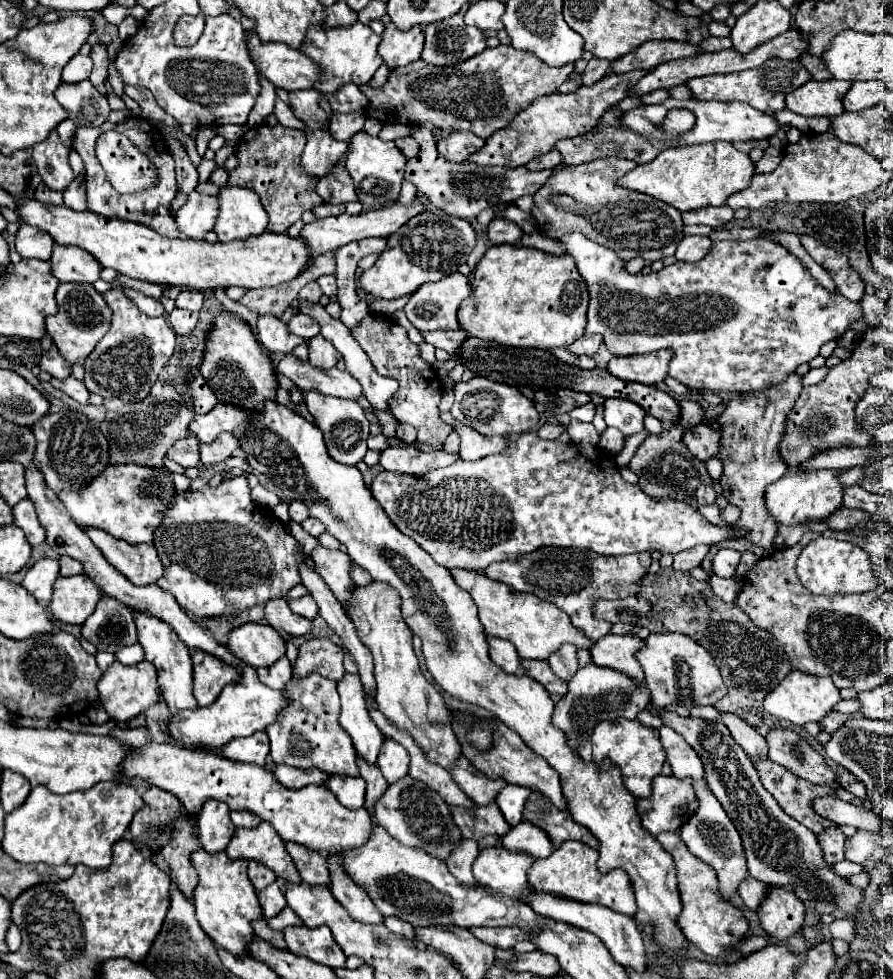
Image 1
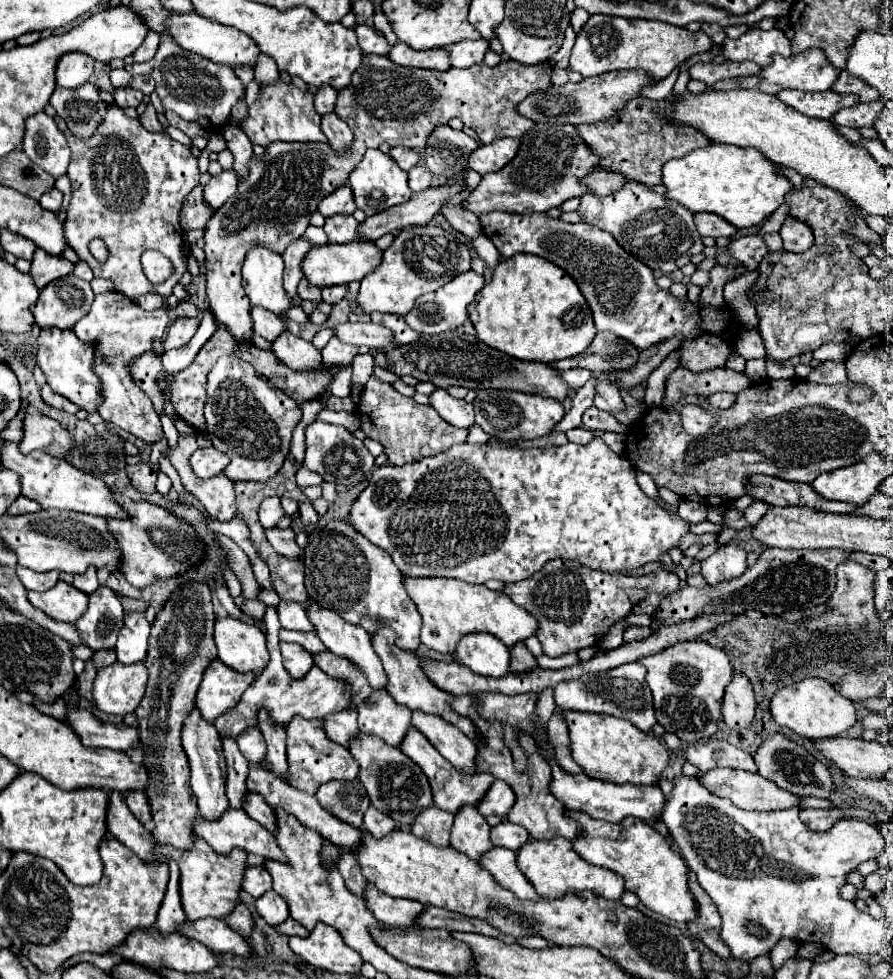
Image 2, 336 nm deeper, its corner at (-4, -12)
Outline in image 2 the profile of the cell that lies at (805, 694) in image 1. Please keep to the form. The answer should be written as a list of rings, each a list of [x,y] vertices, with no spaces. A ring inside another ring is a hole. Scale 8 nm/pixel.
[[[806,678],[780,688],[770,702],[770,714],[776,724],[786,726],[806,738],[834,738],[852,728],[856,722],[854,702],[844,698],[828,680],[822,678]]]

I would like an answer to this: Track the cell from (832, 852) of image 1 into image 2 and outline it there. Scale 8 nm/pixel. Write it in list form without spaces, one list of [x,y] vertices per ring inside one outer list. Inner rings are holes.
[[[828,808],[828,810],[800,810],[800,820],[816,832],[826,832],[830,830],[838,820],[842,818],[868,818],[871,813],[867,810],[856,808],[839,809]]]

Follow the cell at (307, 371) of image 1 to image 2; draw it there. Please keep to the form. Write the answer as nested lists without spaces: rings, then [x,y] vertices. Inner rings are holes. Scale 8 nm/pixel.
[[[282,332],[282,336],[272,342],[272,352],[292,370],[308,370],[322,366],[322,356],[312,346],[312,342],[302,340],[290,332]]]

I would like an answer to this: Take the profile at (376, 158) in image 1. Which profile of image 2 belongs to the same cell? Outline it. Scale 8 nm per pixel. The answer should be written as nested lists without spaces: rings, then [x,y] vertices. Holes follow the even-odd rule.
[[[366,150],[362,162],[350,174],[350,188],[354,192],[356,206],[364,210],[366,216],[372,216],[382,210],[388,210],[390,206],[402,204],[412,194],[408,188],[408,174],[398,164],[394,164],[394,160],[388,154],[382,154],[380,150]]]

